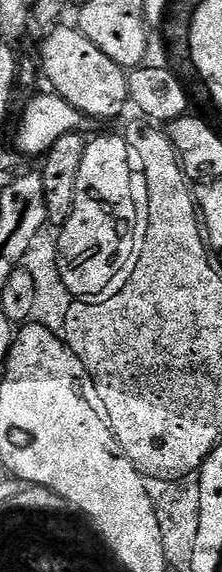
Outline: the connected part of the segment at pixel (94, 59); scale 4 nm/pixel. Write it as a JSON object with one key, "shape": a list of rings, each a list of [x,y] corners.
{"shape":[[[55,27],[50,30],[51,41],[43,45],[43,73],[51,80],[50,88],[64,97],[67,102],[74,107],[84,118],[91,117],[115,117],[123,108],[128,108],[129,98],[127,95],[127,73],[122,65],[113,63],[105,51],[101,51],[90,41],[84,33],[80,33],[78,28],[59,29]]]}

